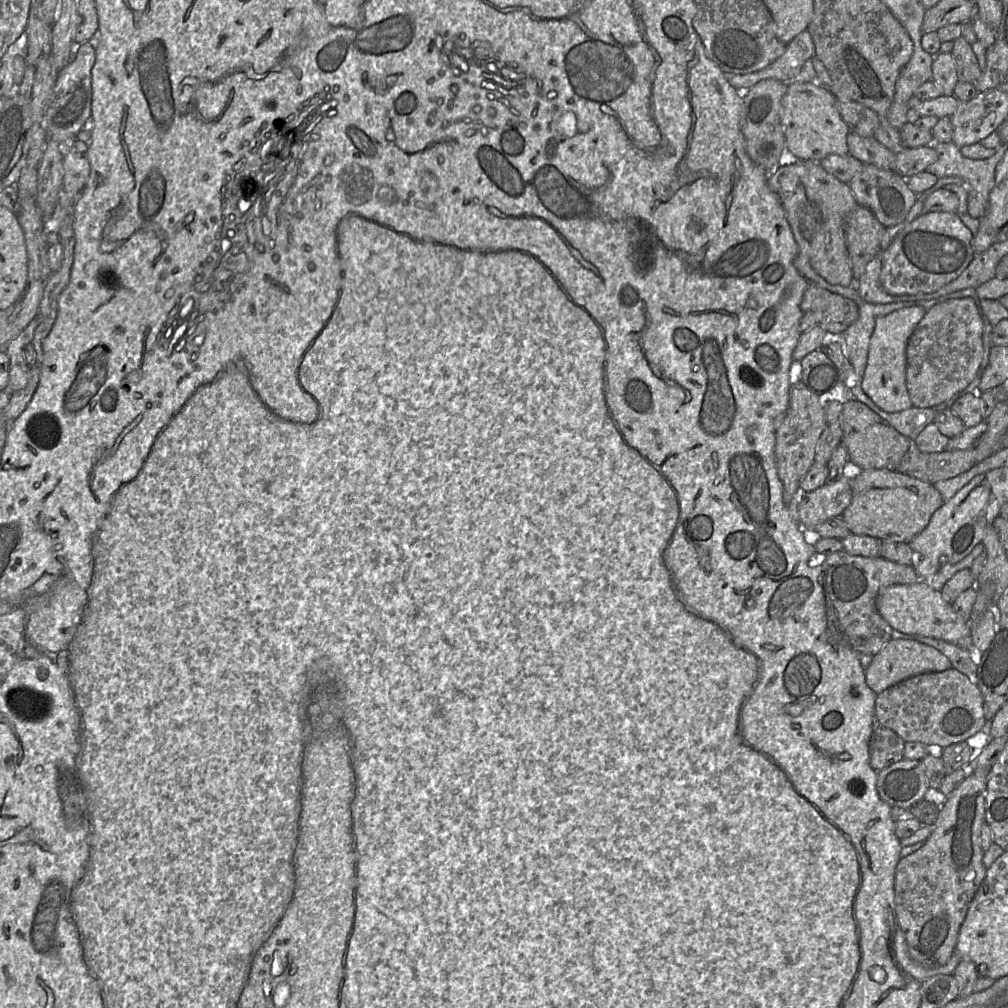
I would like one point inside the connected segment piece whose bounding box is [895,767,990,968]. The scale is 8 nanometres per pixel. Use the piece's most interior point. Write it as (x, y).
(934, 886)

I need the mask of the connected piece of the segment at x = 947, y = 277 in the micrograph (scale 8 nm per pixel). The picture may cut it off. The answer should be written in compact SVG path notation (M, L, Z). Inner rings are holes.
M924 212L908 224L883 254L879 275L883 289L891 295L919 295L938 291L956 279L971 262L973 234L954 212Z

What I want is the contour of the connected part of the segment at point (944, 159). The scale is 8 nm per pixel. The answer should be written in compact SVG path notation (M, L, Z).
M934 142L932 144L936 150L937 153L937 160L935 162L933 162L931 165L929 165L926 168L926 171L930 172L931 174L935 175L937 178L944 178L944 177L949 177L949 176L955 176L960 178L964 184L966 185L966 187L968 187L968 189L970 190L974 190L975 192L977 192L986 202L986 206L987 206L987 201L988 201L988 197L989 194L993 188L994 185L994 180L995 180L995 168L996 165L998 164L998 162L1002 159L1007 145L1003 145L1001 143L1001 145L995 150L995 154L992 155L989 158L985 158L985 159L969 159L964 157L961 152L960 149L952 142Z

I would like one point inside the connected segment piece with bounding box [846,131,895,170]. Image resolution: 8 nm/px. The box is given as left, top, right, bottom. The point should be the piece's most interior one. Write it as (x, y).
(868, 150)

